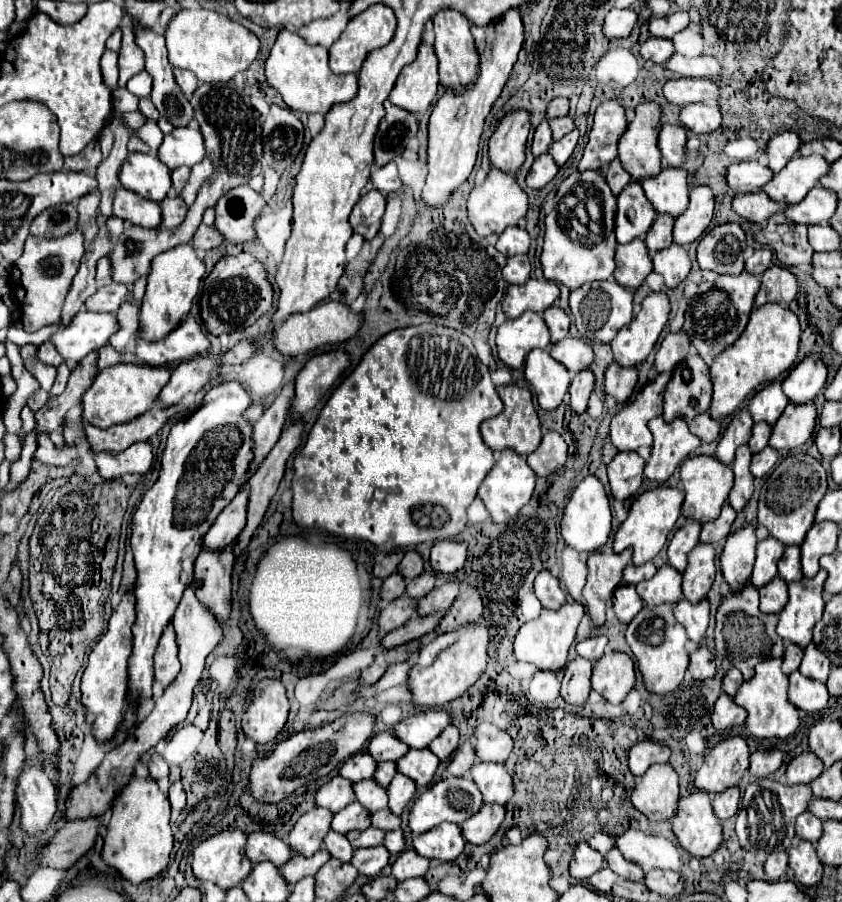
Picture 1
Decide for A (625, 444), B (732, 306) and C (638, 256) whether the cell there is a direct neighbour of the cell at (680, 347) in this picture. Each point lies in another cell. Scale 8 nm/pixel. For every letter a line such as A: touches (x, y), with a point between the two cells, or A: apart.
A: touches (662, 372)
B: touches (687, 335)
C: apart

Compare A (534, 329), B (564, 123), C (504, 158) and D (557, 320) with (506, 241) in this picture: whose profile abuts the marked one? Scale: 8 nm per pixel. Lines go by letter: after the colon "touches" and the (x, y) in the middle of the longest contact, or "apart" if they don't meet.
A: apart
B: apart
C: apart
D: apart

